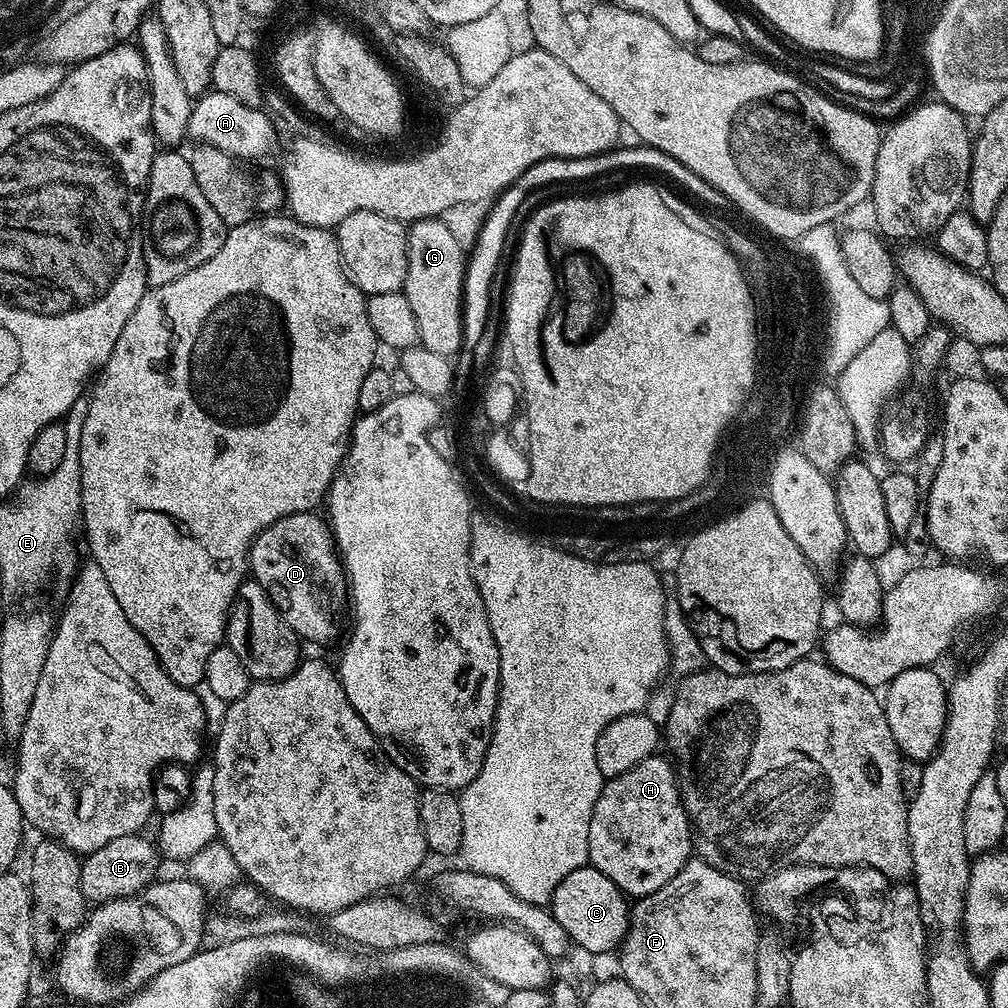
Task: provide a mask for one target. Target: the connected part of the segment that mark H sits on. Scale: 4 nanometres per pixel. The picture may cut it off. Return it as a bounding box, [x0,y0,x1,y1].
[588,755,694,898]

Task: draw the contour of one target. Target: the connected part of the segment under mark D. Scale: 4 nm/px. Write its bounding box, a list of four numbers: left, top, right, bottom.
[248,511,342,644]

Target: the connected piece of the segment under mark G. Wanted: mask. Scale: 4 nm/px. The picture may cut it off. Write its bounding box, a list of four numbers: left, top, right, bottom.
[403,219,466,357]

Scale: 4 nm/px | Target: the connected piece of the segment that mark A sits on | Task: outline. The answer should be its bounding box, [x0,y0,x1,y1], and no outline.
[188,90,273,162]

